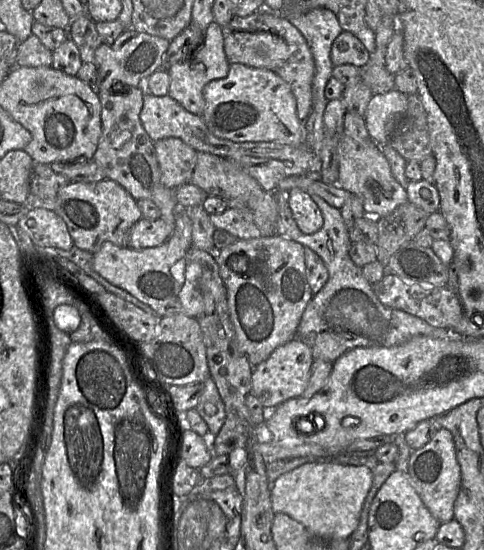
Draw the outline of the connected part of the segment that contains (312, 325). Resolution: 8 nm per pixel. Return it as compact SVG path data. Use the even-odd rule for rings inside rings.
M275 190L273 194L278 204L277 234L313 250L328 270L326 284L312 296L297 328L297 338L310 347L314 360L323 359L333 363L357 347L392 347L415 336L438 339L455 336L451 329L430 326L416 316L403 310L391 309L380 302L373 285L363 276L362 268L350 258L352 242L342 219L341 209L331 206L319 195L309 194L322 212L323 225L313 234L304 234L293 218L288 204L288 191Z

